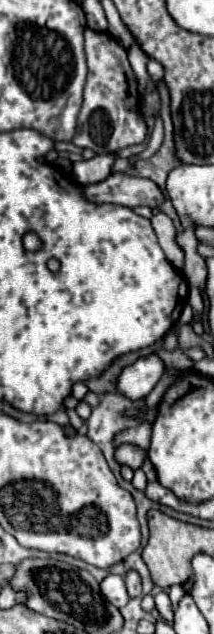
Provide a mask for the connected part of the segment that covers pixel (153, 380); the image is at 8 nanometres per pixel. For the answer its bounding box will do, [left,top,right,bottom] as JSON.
[118,354,166,400]

